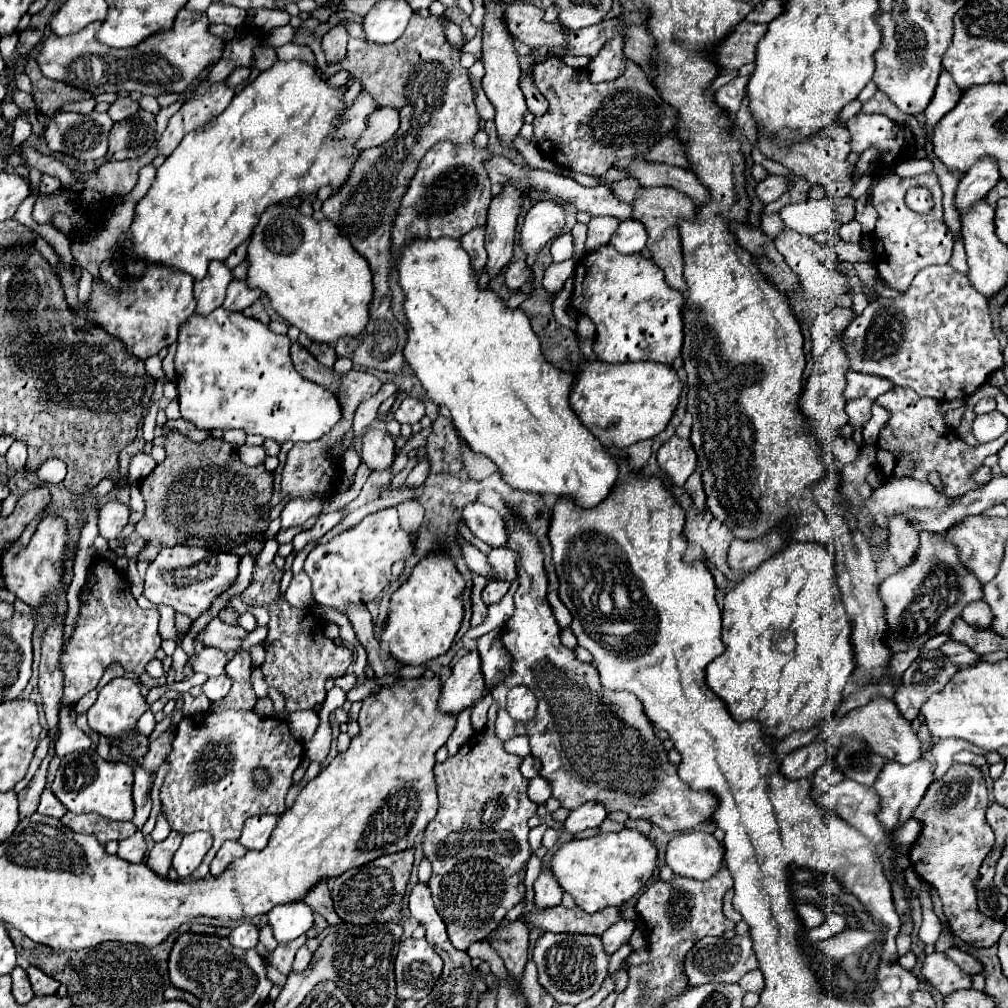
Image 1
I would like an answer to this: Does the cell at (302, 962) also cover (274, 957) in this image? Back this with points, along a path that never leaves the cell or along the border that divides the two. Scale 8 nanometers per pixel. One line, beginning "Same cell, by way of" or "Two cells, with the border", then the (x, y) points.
Two cells, with the border (292, 971), (292, 965), (295, 961), (295, 956), (297, 955), (297, 952), (305, 945)

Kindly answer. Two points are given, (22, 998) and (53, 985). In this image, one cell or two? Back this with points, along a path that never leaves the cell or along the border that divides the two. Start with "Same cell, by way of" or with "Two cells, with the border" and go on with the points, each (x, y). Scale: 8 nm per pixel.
Two cells, with the border (26, 970), (27, 976), (29, 977), (29, 982), (31, 983), (31, 988), (33, 989), (33, 992), (36, 995)

